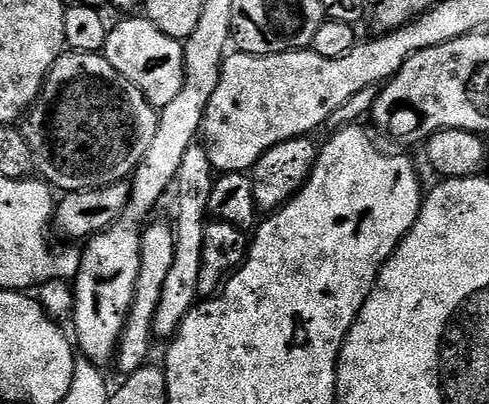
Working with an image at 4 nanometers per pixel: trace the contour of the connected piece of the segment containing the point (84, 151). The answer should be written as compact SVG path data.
M65 51L59 56L57 63L53 63L53 67L47 76L47 82L43 84L43 89L40 91L39 97L26 114L25 122L26 121L25 132L27 134L27 142L35 156L36 170L38 170L40 174L43 172L43 174L41 174L42 180L56 190L75 193L79 189L96 189L97 187L117 185L126 182L128 178L134 174L135 168L145 159L145 151L149 151L149 147L153 143L153 135L157 135L159 115L155 106L147 102L143 92L137 87L130 85L125 78L107 62L106 57L104 57L102 53Z

